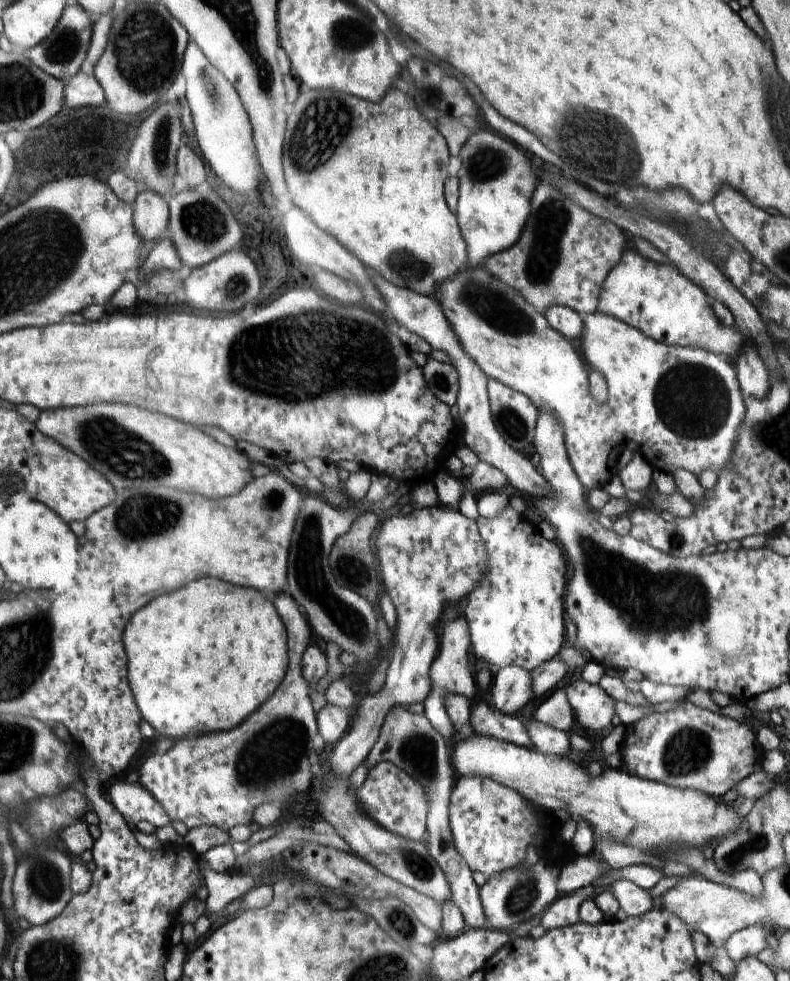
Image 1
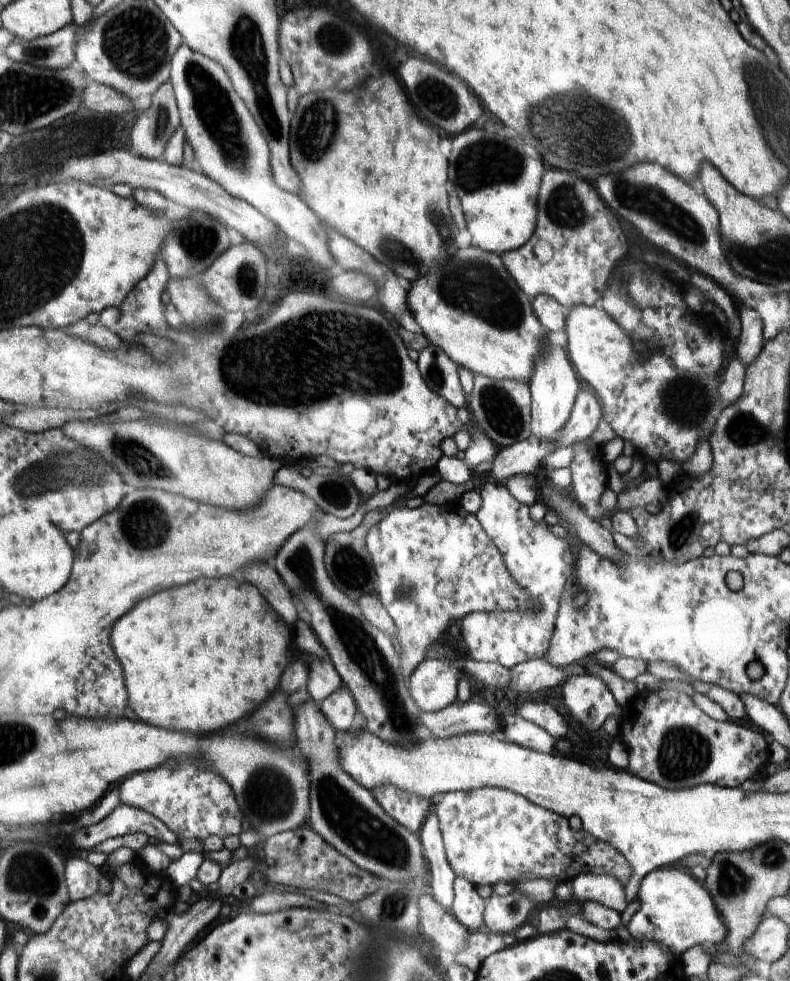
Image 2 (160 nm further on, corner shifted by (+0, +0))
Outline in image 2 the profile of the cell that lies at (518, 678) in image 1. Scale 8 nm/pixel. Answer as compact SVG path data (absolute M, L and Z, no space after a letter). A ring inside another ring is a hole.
M546 656L521 662L511 669L512 678L509 688L518 692L540 692L556 688L566 676L578 676L585 672L583 660L563 667L554 666Z

